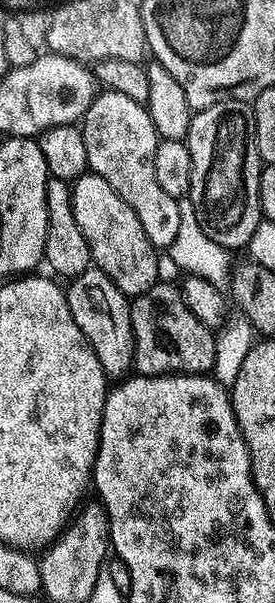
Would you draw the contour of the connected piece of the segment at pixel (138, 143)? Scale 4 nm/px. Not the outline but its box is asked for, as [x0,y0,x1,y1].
[79,89,179,250]

